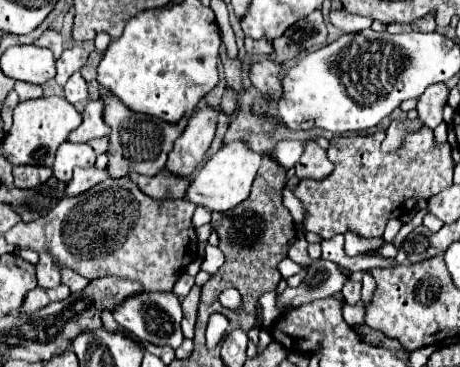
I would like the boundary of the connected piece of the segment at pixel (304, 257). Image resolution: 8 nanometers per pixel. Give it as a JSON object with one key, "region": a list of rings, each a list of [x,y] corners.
{"region":[[[297,236],[297,240],[293,242],[291,252],[289,252],[289,260],[297,262],[297,264],[303,264],[303,266],[311,266],[315,262],[307,254],[307,240],[303,236]]]}

